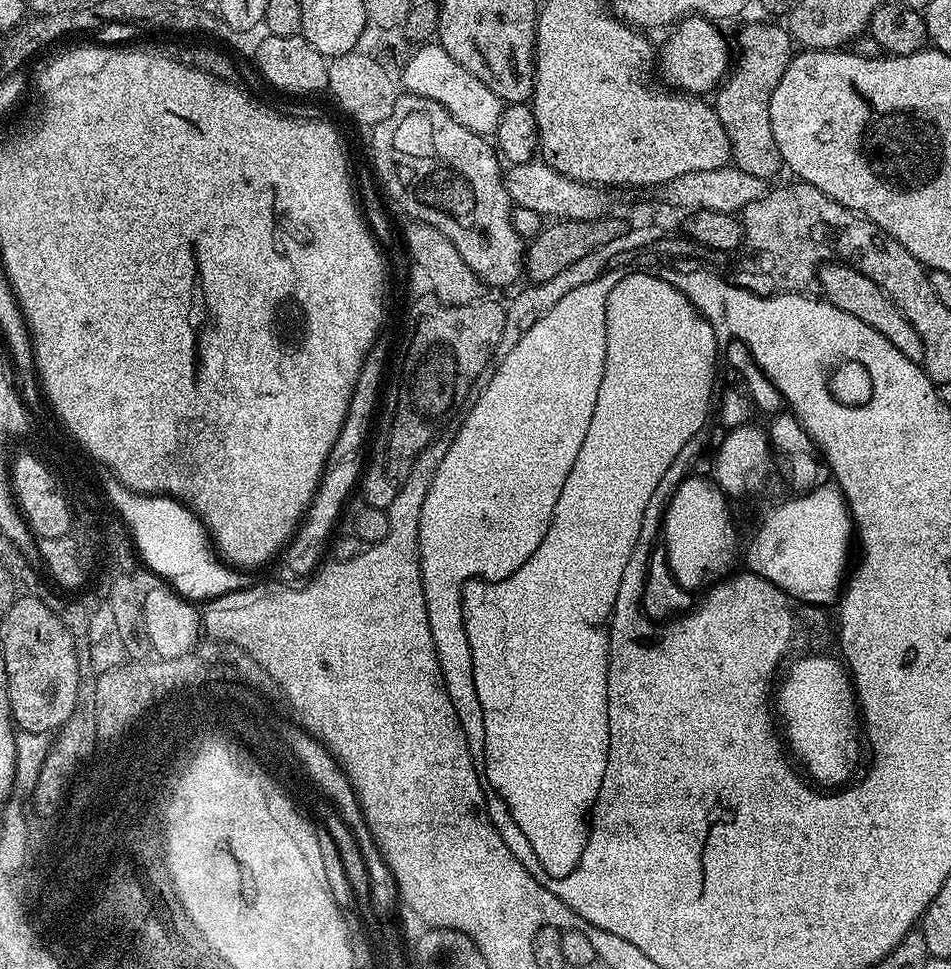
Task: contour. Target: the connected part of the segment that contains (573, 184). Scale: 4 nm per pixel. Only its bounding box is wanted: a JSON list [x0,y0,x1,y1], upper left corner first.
[505,158,609,220]

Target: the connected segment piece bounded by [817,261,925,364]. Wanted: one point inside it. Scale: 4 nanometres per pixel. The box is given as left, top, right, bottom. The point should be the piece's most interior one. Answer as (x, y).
(842, 286)

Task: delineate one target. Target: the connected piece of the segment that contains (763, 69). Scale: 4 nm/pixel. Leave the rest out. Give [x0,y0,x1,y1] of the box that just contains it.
[714,24,794,181]

